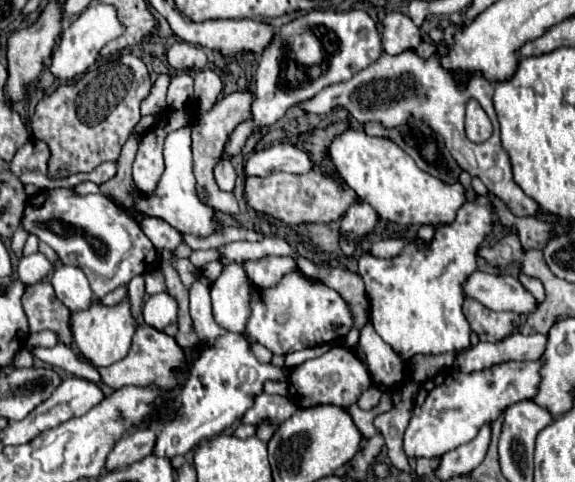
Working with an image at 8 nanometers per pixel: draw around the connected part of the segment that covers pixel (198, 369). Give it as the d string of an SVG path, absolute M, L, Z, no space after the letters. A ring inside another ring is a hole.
M194 282L190 288L190 316L194 320L196 334L202 344L198 360L194 360L190 376L180 390L180 408L174 420L162 424L158 432L158 442L154 454L162 458L172 458L176 454L186 454L198 442L218 436L224 428L232 426L244 412L254 404L254 398L262 394L264 382L286 382L290 370L278 368L274 364L260 364L254 354L250 354L248 340L242 334L222 330L212 316L210 288L202 282Z

